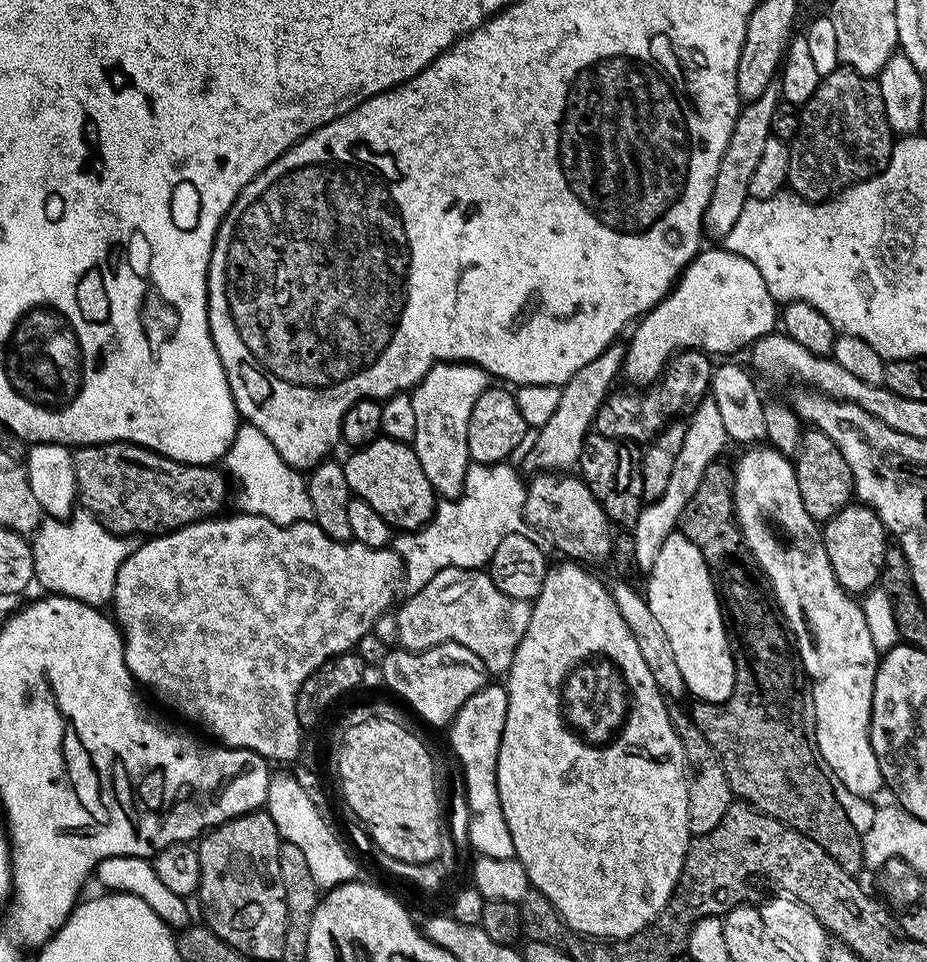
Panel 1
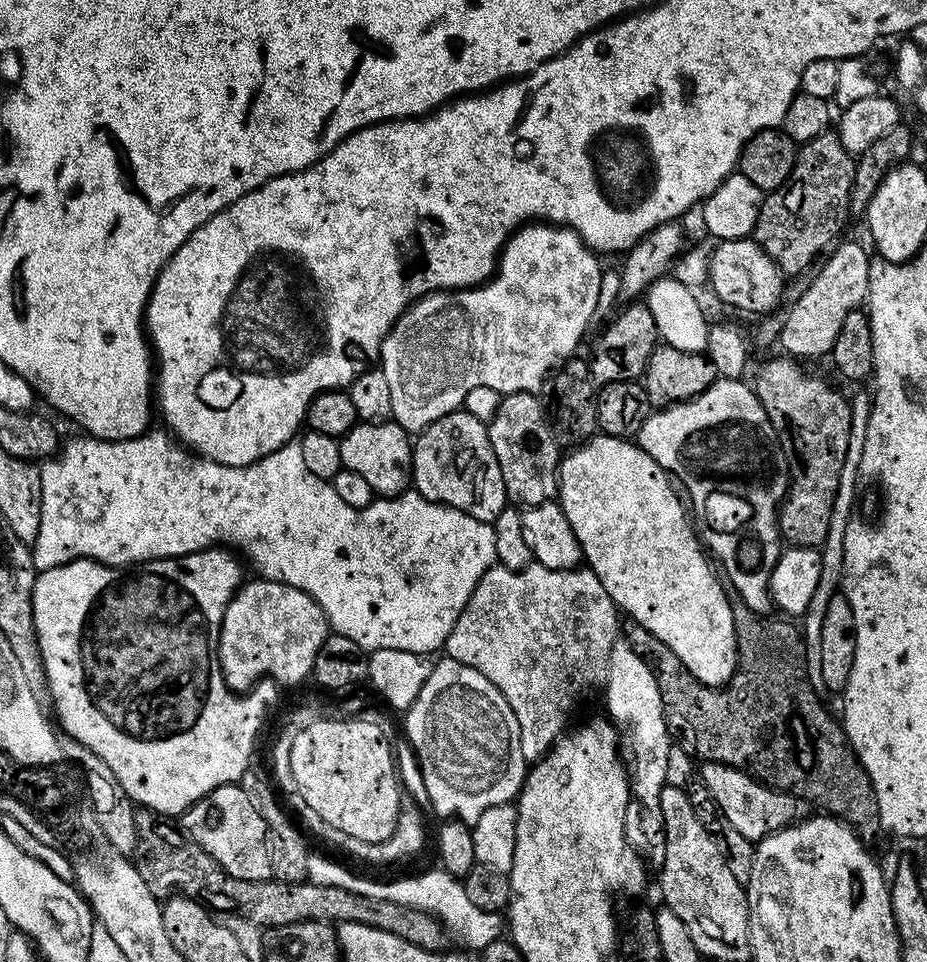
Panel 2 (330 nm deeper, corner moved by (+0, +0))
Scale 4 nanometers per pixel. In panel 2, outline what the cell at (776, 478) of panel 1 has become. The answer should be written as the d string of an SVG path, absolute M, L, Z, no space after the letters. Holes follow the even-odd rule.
M718 378L693 400L653 411L646 422L642 422L634 440L643 452L658 462L658 466L662 466L677 481L680 479L682 487L690 490L690 508L694 516L696 511L699 535L707 551L720 559L725 572L723 575L726 580L728 575L727 583L738 590L741 602L750 606L750 610L768 614L774 608L768 579L772 577L772 567L782 551L778 513L788 494L788 463L784 460L784 452L776 440L776 431L762 402L755 391L744 383L743 379Z

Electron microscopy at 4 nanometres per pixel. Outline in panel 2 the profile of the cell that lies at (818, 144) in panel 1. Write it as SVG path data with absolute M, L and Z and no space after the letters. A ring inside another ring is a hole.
M835 131L823 132L818 138L799 145L790 178L786 178L782 187L765 195L754 239L770 254L785 277L802 275L841 239L840 231L850 215L856 163L853 153L842 146Z

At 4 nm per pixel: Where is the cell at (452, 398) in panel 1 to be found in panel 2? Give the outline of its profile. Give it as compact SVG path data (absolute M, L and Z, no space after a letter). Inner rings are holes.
M532 222L527 226L517 228L509 236L498 257L496 270L487 282L478 284L475 288L429 292L427 296L422 296L419 300L414 301L396 319L394 326L388 331L388 336L382 342L378 361L390 386L392 420L400 424L410 434L419 434L430 427L438 418L449 416L450 413L457 411L463 405L466 394L470 394L470 390L474 390L474 386L490 386L490 390L501 394L510 392L539 393L545 387L553 369L575 353L572 351L579 346L580 339L583 338L584 331L587 330L588 323L591 322L592 315L595 314L596 307L600 304L600 287L604 284L603 278L600 277L600 260L601 257L593 252L585 244L584 239L577 232L573 232L571 228L553 226L547 222Z

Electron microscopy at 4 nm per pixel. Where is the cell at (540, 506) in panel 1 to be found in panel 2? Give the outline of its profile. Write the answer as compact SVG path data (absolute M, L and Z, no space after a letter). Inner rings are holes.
M510 392L501 399L494 418L487 421L490 446L502 470L502 482L509 501L531 506L555 501L562 459L561 445L552 436L545 405L531 392Z

